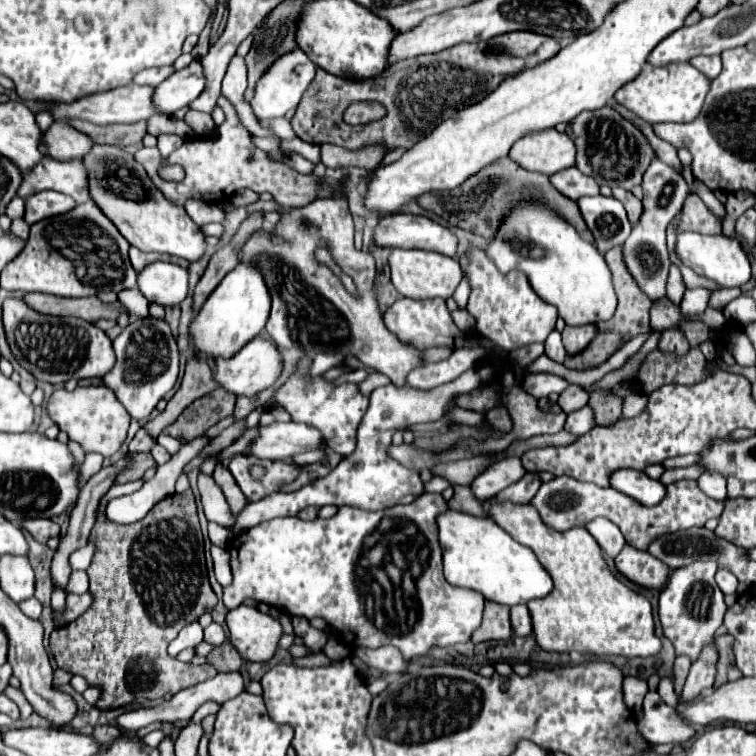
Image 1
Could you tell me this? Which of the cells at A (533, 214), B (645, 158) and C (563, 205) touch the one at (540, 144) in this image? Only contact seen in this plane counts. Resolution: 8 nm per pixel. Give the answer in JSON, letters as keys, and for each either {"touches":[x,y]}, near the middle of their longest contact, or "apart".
{"A":"apart","B":{"touches":[575,147]},"C":{"touches":[525,168]}}

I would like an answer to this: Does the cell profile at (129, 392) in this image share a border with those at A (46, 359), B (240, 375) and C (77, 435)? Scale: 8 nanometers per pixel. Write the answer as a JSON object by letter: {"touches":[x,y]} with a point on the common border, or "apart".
{"A":{"touches":[114,358]},"B":"apart","C":{"touches":[118,400]}}

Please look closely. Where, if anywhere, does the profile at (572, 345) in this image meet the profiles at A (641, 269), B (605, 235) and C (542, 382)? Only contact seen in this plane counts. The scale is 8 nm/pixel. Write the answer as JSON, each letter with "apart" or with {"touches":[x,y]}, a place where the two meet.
{"A":"apart","B":"apart","C":"apart"}

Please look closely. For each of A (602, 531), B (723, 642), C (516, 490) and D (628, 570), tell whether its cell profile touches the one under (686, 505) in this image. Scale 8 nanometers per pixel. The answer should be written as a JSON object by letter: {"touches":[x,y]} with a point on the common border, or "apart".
{"A":{"touches":[613,523]},"B":"apart","C":{"touches":[535,493]},"D":{"touches":[636,547]}}

